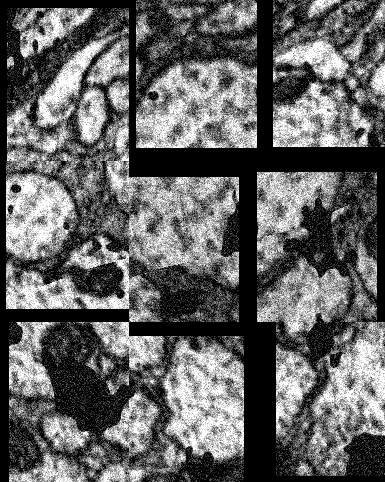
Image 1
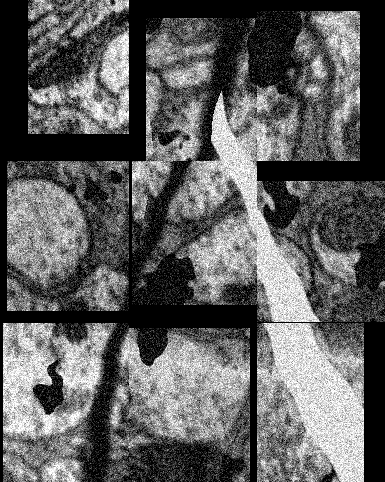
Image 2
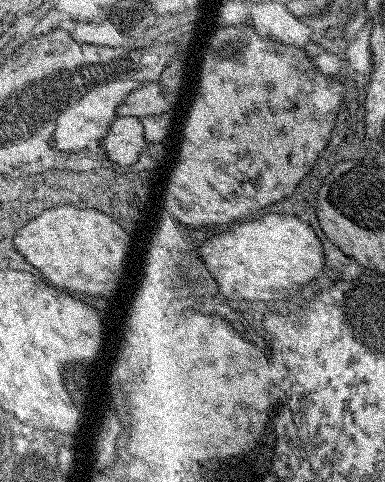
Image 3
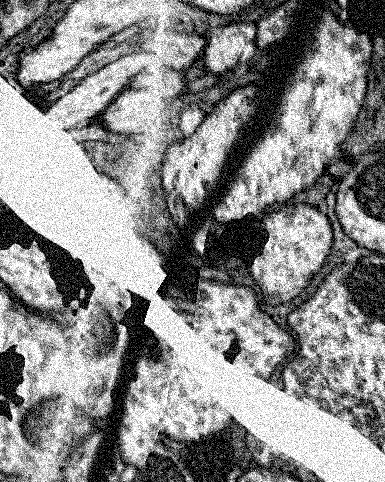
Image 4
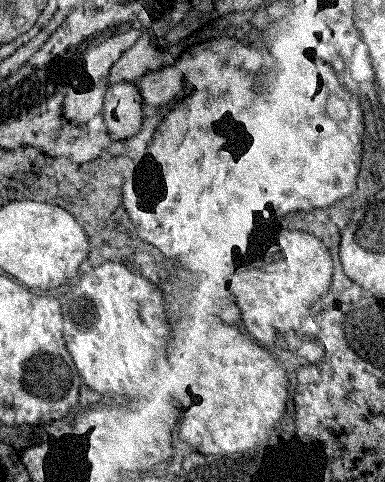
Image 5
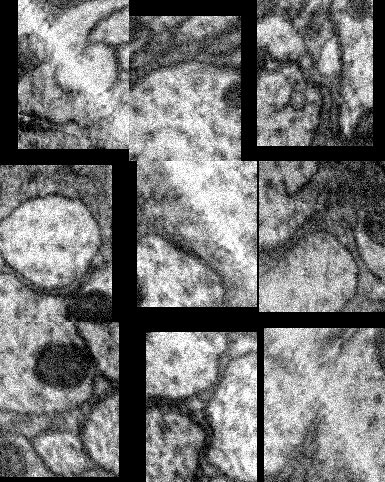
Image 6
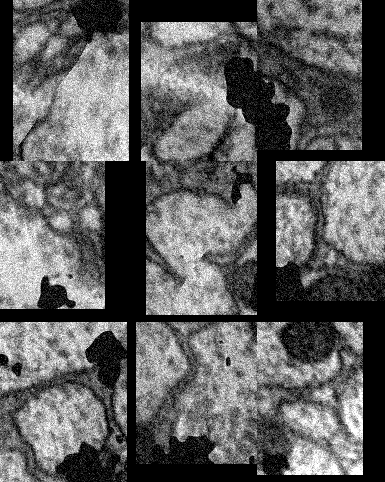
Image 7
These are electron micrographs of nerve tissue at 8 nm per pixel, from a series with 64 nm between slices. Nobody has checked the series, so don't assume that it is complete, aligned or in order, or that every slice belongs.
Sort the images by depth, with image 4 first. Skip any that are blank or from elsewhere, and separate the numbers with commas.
4, 7, 3, 1, 6, 5, 2

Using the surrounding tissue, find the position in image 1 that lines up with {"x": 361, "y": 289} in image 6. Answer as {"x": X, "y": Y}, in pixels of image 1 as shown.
{"x": 353, "y": 308}

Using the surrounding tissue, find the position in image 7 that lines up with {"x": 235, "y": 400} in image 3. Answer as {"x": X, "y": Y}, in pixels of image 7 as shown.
{"x": 142, "y": 372}

